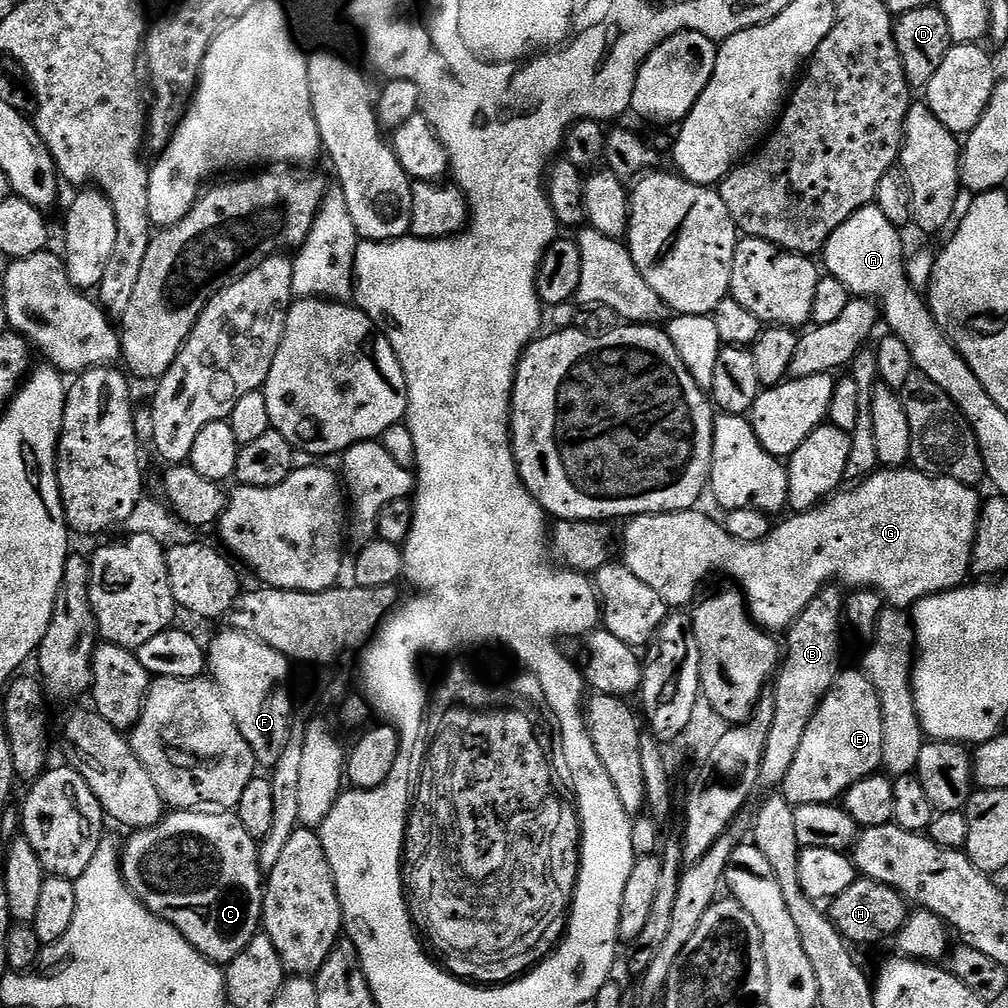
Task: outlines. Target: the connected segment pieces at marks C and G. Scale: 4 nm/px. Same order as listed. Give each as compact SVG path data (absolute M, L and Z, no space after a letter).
M172 810L153 828L142 828L129 836L128 845L122 848L122 871L128 889L158 919L173 924L207 960L221 966L231 964L261 931L266 891L266 876L260 873L261 849L242 826L239 815L228 810Z
M908 466L879 471L880 472L874 473L869 480L862 481L857 488L852 488L849 492L844 492L845 490L837 491L835 495L825 499L823 503L813 510L791 515L792 518L786 524L777 523L775 527L773 527L772 532L762 543L743 544L742 542L738 542L726 531L726 529L724 529L723 523L717 522L717 524L715 524L706 513L700 512L701 510L658 512L650 516L631 517L631 519L625 523L628 525L624 528L624 556L622 556L622 563L624 563L636 577L642 578L642 582L646 582L646 586L651 586L669 606L676 610L688 606L684 604L690 603L689 605L691 605L693 601L697 599L696 591L699 590L700 583L702 583L707 576L712 576L715 572L720 571L729 572L729 574L741 584L739 587L742 589L742 595L748 605L748 611L752 619L755 620L761 628L773 634L780 634L791 628L792 623L808 609L808 603L831 585L828 584L831 580L837 580L838 583L845 584L848 590L870 588L874 592L879 592L880 595L884 597L885 601L896 610L911 609L918 601L924 600L928 596L936 596L939 592L949 592L951 588L961 587L970 576L972 547L976 541L976 527L980 525L980 505L982 503L982 496L976 493L979 491L977 491L973 485L963 484L962 482L951 480L945 476L928 476L925 472L913 470Z

